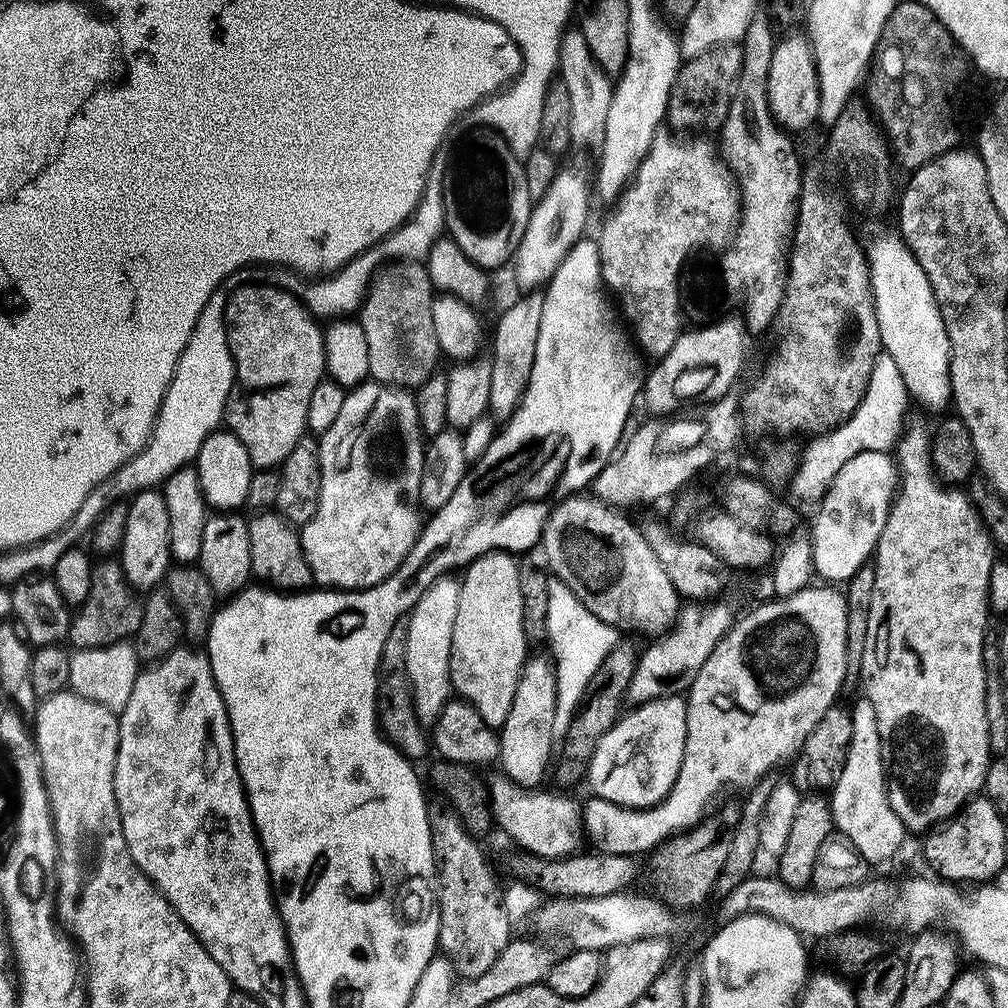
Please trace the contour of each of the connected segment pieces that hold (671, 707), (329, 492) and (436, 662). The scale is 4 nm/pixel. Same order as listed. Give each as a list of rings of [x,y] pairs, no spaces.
[[[673,694],[652,698],[649,704],[636,708],[632,713],[621,715],[616,724],[598,742],[594,758],[588,763],[587,779],[592,780],[592,792],[624,808],[650,808],[659,804],[671,791],[678,778],[678,770],[684,761],[686,746],[686,703]]]
[[[365,382],[356,385],[344,397],[342,414],[338,414],[338,419],[334,421],[334,426],[326,430],[319,437],[320,446],[320,501],[318,510],[310,522],[306,522],[300,529],[300,545],[304,547],[304,557],[312,571],[313,581],[317,585],[328,590],[363,590],[373,588],[375,584],[380,584],[394,570],[400,568],[400,563],[406,558],[406,554],[414,546],[416,537],[420,535],[422,527],[422,505],[420,502],[420,487],[422,486],[424,456],[426,447],[426,437],[423,429],[420,428],[417,397],[411,391],[394,388],[386,384],[375,382]]]
[[[451,575],[441,576],[418,598],[408,616],[406,634],[406,670],[412,683],[416,715],[425,726],[435,725],[454,689],[450,678],[450,654],[454,638],[454,618],[458,618],[460,580]]]

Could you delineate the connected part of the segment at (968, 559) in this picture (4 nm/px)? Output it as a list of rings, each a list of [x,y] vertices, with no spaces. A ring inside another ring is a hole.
[[[922,425],[905,427],[894,448],[894,459],[898,465],[898,487],[894,493],[892,509],[886,518],[886,526],[876,543],[874,567],[876,569],[876,589],[874,602],[870,606],[870,626],[866,638],[864,660],[858,666],[858,672],[864,679],[864,692],[872,703],[872,712],[876,715],[876,732],[880,746],[880,755],[884,765],[884,774],[888,785],[888,805],[898,814],[909,833],[924,834],[945,819],[944,812],[955,814],[968,804],[983,789],[986,770],[992,756],[988,744],[988,726],[986,714],[987,680],[989,673],[984,672],[984,631],[988,628],[990,605],[988,602],[988,583],[990,570],[994,563],[994,545],[975,506],[963,491],[945,486],[934,475],[934,444],[930,432]]]

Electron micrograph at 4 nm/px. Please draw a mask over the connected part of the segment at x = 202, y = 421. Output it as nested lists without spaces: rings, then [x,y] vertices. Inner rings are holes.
[[[218,289],[212,298],[201,306],[197,324],[188,335],[188,344],[176,363],[170,385],[164,386],[159,402],[159,413],[152,428],[152,437],[137,456],[121,466],[111,480],[116,488],[133,488],[135,493],[163,485],[177,468],[189,467],[195,461],[202,442],[211,432],[217,431],[225,419],[224,407],[236,383],[236,367],[230,354],[230,338],[226,335],[225,306],[227,289]]]

